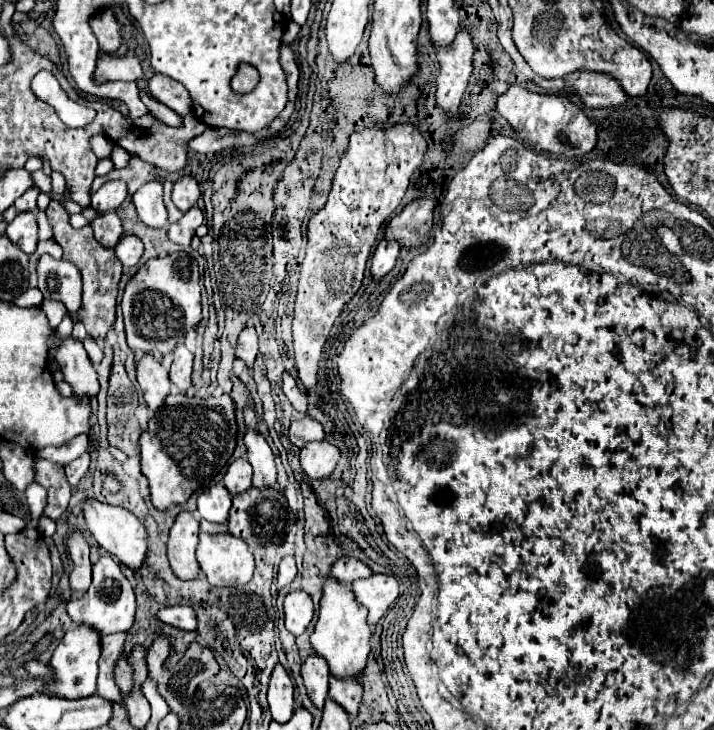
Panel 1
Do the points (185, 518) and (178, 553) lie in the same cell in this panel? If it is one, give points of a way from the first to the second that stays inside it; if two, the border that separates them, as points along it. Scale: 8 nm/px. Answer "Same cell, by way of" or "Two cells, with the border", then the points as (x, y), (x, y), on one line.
Same cell, by way of (185, 540)

